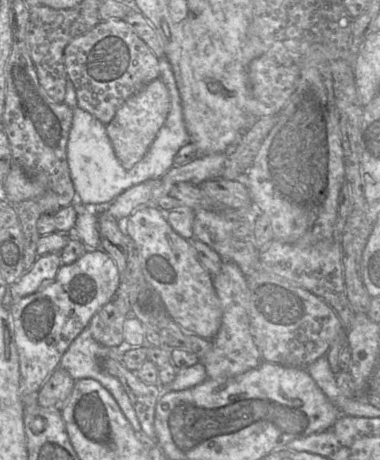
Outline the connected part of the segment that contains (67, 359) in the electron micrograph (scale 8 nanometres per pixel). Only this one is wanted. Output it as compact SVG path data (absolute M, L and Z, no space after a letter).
M88 326L83 329L83 331L72 341L70 346L67 348L65 353L62 355L59 367L65 369L70 376L76 381L82 378L91 378L98 381L104 388L106 388L111 395L114 397L116 402L118 403L120 409L122 410L123 414L125 415L126 419L131 424L135 433L140 437L142 433L141 425L137 418L136 412L131 404L131 401L124 390L120 381L107 373L104 368L102 367L102 361L106 358L115 358L119 361L122 360L123 355L127 350L130 348L134 348L133 346L126 347L106 347L99 344L91 335Z

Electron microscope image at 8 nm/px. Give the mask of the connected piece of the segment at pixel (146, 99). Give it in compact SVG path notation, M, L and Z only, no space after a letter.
M156 78L128 98L117 110L107 125L107 133L120 163L126 170L139 163L159 130L166 121L170 110L170 95L164 82Z

